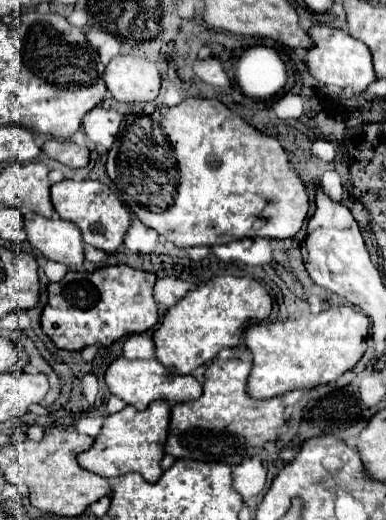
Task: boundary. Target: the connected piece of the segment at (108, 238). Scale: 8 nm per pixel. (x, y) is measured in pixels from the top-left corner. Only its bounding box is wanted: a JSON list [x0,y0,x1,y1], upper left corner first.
[51,179,131,253]

